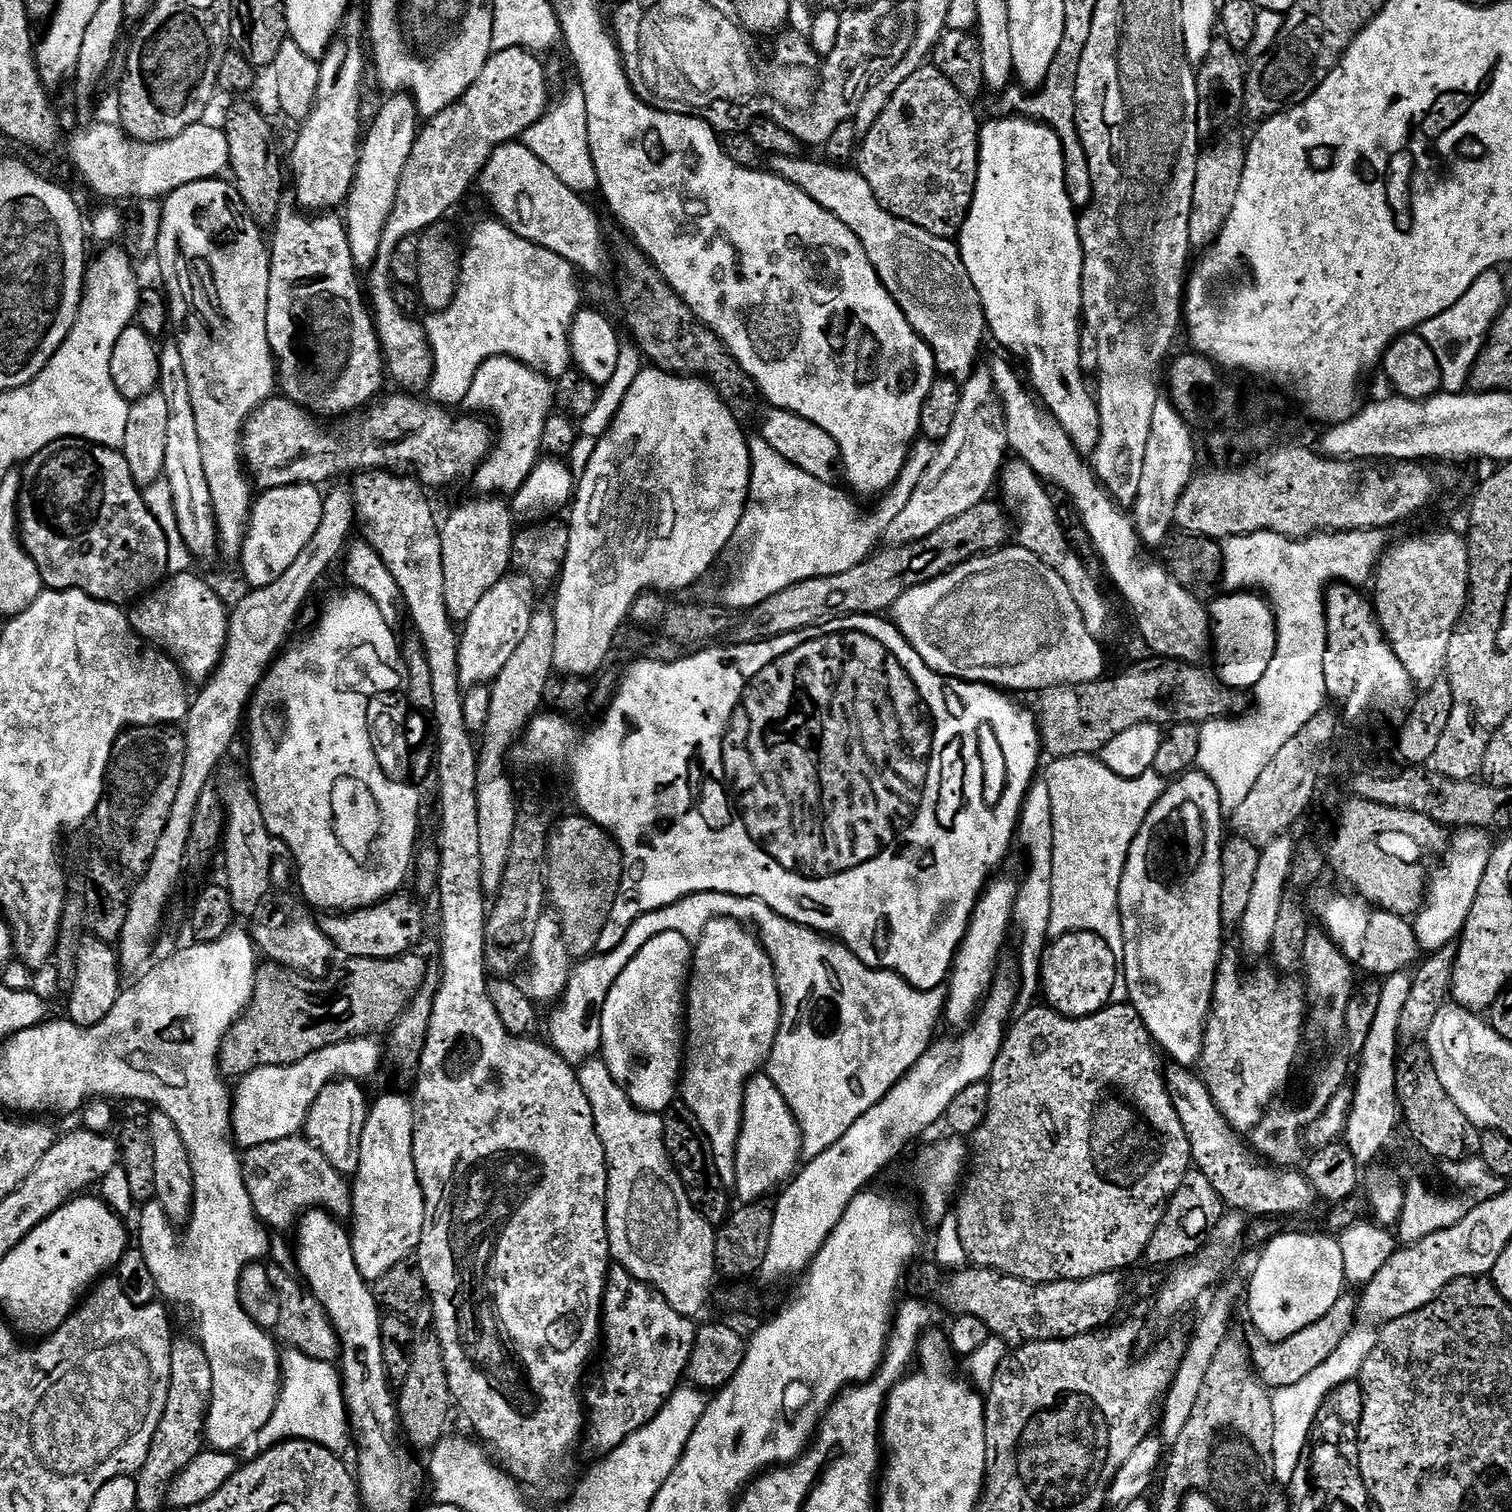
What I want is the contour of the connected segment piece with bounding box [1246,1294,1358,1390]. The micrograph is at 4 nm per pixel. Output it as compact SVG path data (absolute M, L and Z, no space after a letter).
M1351 1294L1340 1296L1336 1305L1318 1322L1306 1326L1306 1330L1298 1330L1285 1340L1268 1340L1262 1333L1255 1330L1249 1331L1246 1337L1248 1354L1252 1357L1252 1366L1265 1388L1275 1390L1282 1387L1295 1386L1304 1378L1309 1377L1318 1366L1326 1362L1341 1345L1342 1340L1353 1330L1358 1320L1358 1300Z

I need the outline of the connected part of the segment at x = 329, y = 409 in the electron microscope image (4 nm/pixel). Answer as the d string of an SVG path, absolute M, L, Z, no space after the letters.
M285 206L276 219L275 232L276 237L270 240L265 330L275 360L279 391L317 418L344 416L361 407L360 412L376 400L386 382L386 367L376 325L356 281L358 265L352 257L345 221L336 214L305 214L299 207Z

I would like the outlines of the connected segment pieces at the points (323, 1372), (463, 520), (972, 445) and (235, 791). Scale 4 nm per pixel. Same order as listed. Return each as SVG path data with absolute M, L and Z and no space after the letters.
M296 1349L281 1355L281 1388L270 1422L259 1432L259 1449L272 1448L287 1440L313 1441L334 1453L342 1454L352 1443L351 1423L344 1404L343 1383L337 1367L318 1362Z
M500 498L475 499L454 509L440 530L446 610L456 622L468 620L477 609L478 602L482 602L488 591L499 580L505 579L512 568L514 513L511 507Z
M983 368L977 369L963 383L957 417L953 429L939 443L934 462L930 464L918 484L910 502L894 519L884 535L889 547L925 540L934 531L983 503L1008 455L1008 428L1003 401L996 391L995 375Z
M247 779L230 781L222 788L222 799L226 813L222 837L222 860L224 856L224 872L228 875L226 887L232 896L233 913L237 917L251 918L256 915L257 908L265 903L269 895L268 887L272 884L272 867L280 855L285 855L286 849L275 836L268 833L260 803Z

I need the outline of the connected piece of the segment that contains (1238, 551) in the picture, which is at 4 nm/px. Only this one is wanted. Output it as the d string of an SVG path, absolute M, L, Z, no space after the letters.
M1262 531L1230 537L1220 544L1224 559L1223 587L1232 594L1263 594L1276 613L1274 658L1262 682L1255 686L1254 707L1242 716L1212 720L1200 728L1200 735L1204 738L1204 756L1198 756L1196 763L1199 771L1216 783L1225 809L1235 810L1242 806L1262 774L1260 768L1266 769L1290 738L1298 735L1315 715L1325 711L1324 699L1328 700L1330 696L1326 682L1327 622L1326 618L1320 620L1321 600L1316 600L1316 580L1324 581L1328 572L1340 572L1344 544L1348 544L1348 540L1328 540L1328 548L1324 548L1324 540L1320 540L1320 564L1316 564L1316 576L1300 576L1300 572L1308 572L1308 544L1303 539L1288 539L1278 533Z

